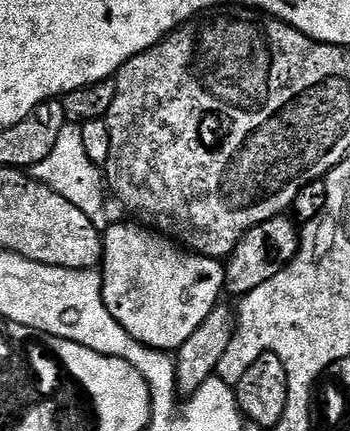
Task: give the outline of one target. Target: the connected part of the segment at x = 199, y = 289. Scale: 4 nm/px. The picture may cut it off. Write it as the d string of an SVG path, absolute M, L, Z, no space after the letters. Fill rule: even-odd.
M113 223L106 228L103 233L103 256L99 266L101 275L101 294L105 300L105 306L109 308L111 316L124 327L124 329L133 336L135 340L144 345L148 345L150 349L159 349L162 351L175 351L183 343L187 343L187 339L191 339L191 335L195 332L195 327L199 327L199 323L203 323L203 319L207 319L207 315L211 315L211 311L222 300L223 290L225 288L225 266L216 257L202 257L200 253L186 251L182 246L174 243L170 238L140 224L121 225L122 223Z

